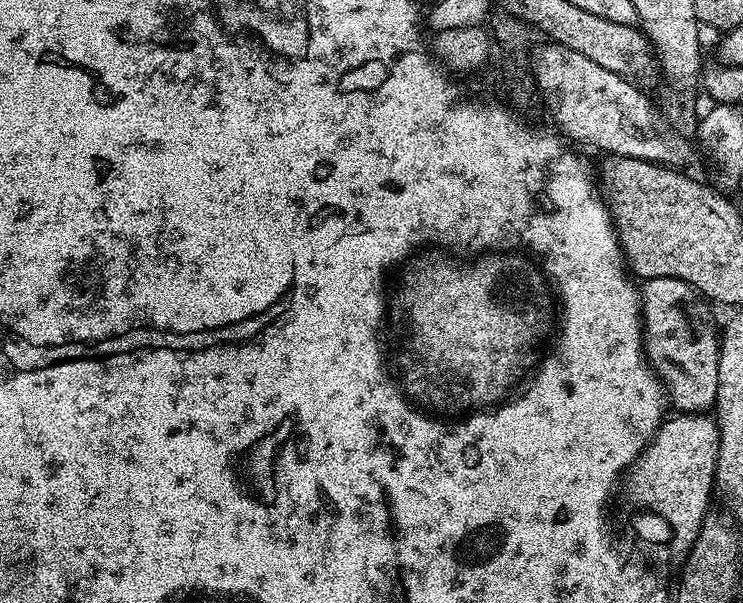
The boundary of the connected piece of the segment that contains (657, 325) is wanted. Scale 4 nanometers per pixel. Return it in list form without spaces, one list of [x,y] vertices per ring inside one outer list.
[[[650,278],[640,288],[644,354],[677,413],[704,414],[716,403],[720,336],[708,308],[711,308],[709,301],[678,278]]]

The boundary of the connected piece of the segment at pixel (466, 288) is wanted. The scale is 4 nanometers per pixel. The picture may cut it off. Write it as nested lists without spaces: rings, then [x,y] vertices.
[[[497,250],[491,254],[481,255],[477,259],[480,261],[473,268],[467,268],[464,264],[456,265],[452,260],[420,260],[417,264],[409,263],[403,269],[403,271],[405,270],[404,285],[400,288],[400,296],[404,299],[405,310],[408,311],[408,341],[404,344],[404,348],[408,353],[400,360],[398,383],[404,395],[408,397],[413,405],[419,406],[432,414],[443,414],[448,418],[456,418],[461,414],[471,414],[477,410],[487,410],[501,403],[513,391],[512,383],[516,379],[519,381],[525,375],[524,367],[528,364],[528,355],[531,354],[532,348],[538,347],[544,339],[547,341],[553,331],[554,300],[546,287],[546,280],[541,269],[527,255],[524,255],[525,257],[516,255],[524,254],[517,254],[512,250]]]

